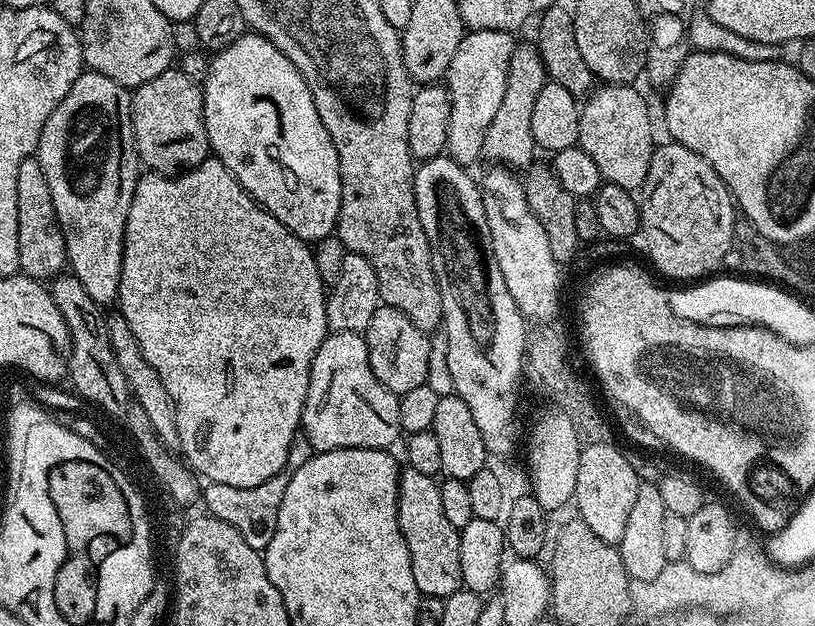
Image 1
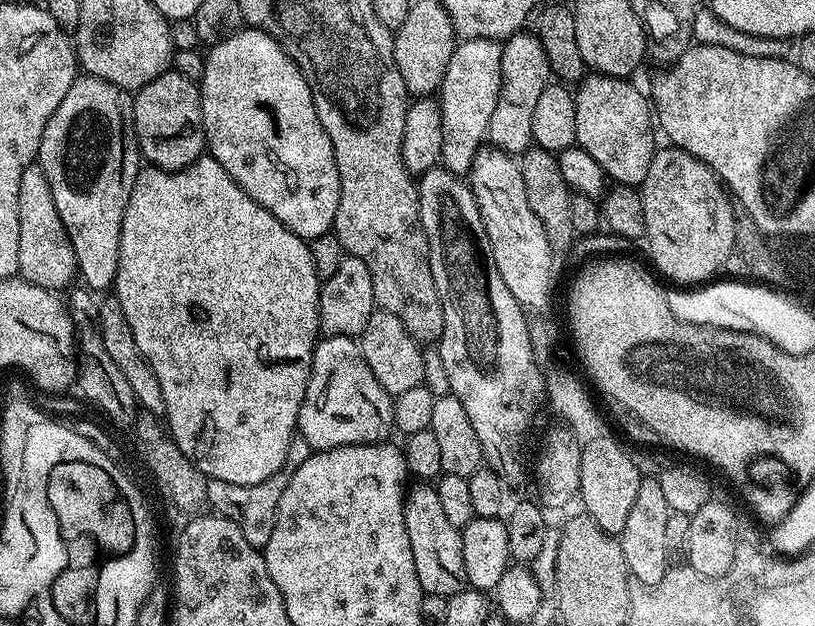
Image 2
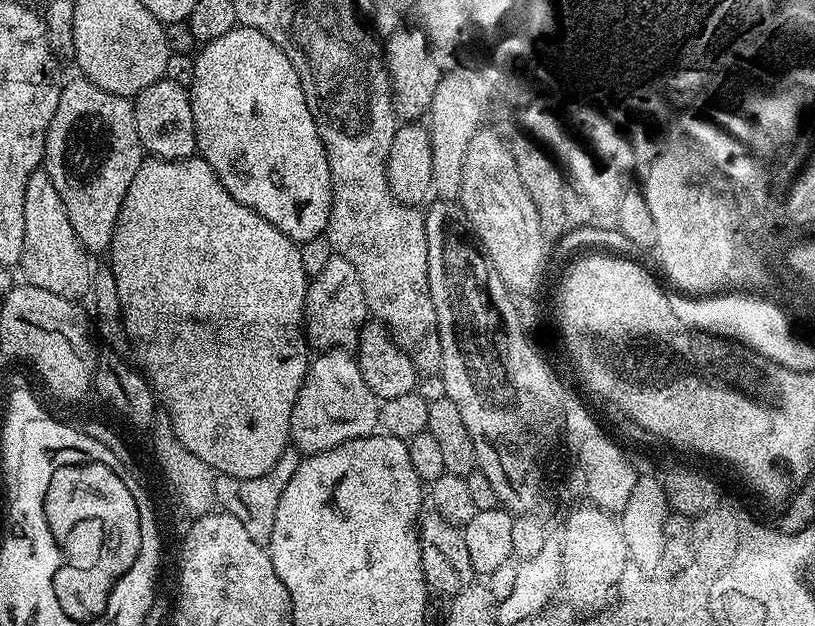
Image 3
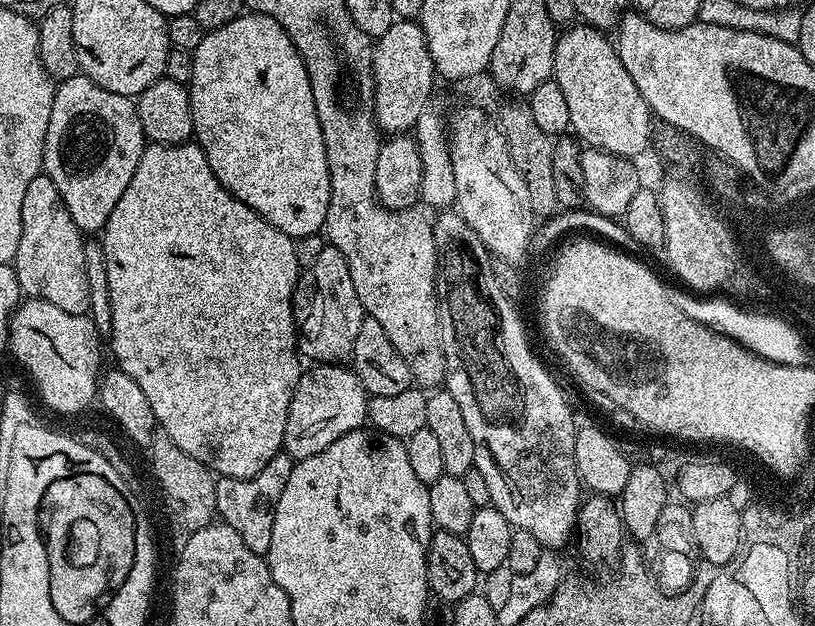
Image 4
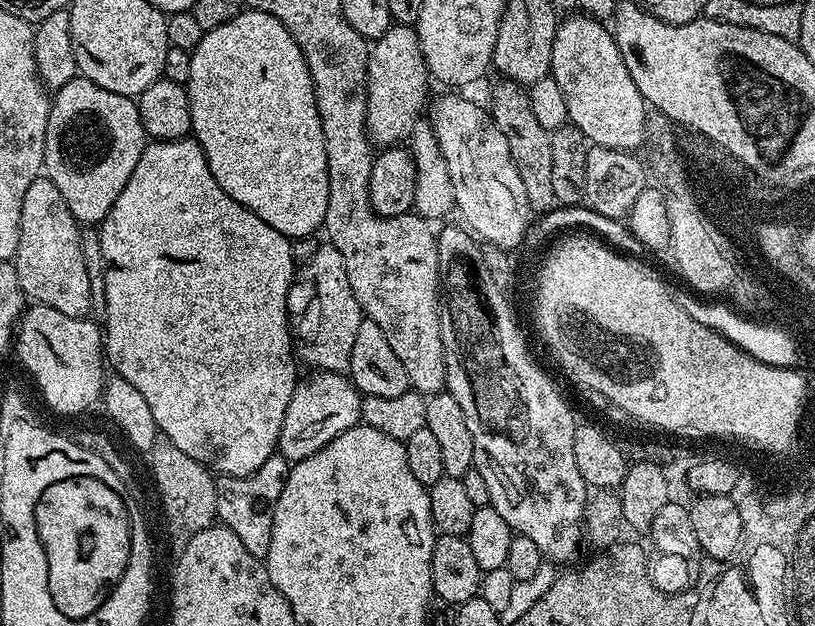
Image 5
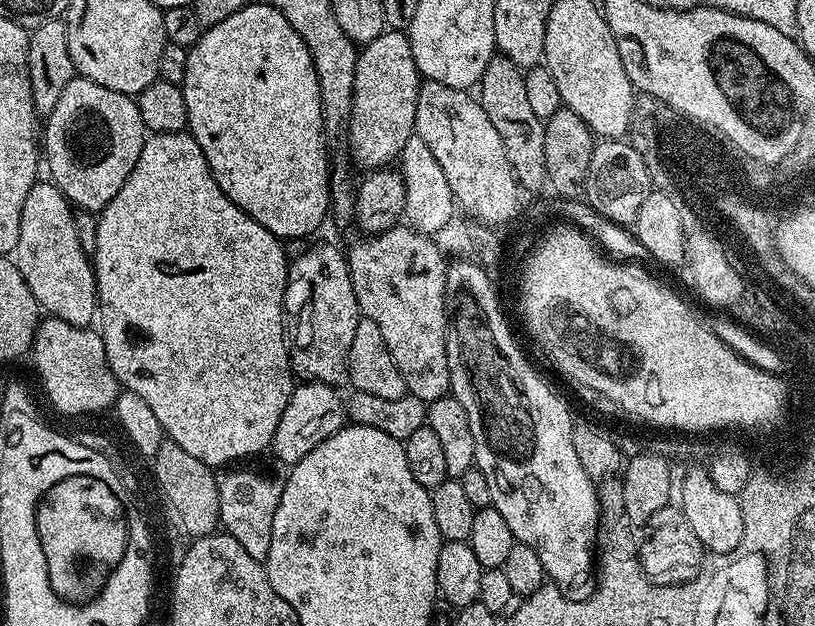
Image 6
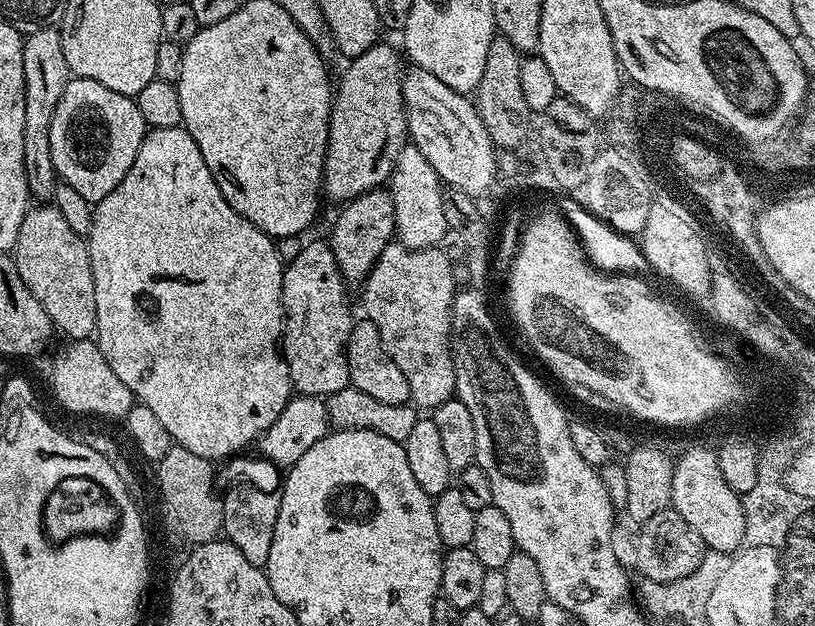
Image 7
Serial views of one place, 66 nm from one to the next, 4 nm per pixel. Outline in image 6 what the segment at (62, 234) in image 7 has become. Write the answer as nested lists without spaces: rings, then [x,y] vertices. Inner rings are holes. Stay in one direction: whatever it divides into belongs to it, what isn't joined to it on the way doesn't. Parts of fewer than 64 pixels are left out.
[[[51,182],[35,184],[30,194],[26,194],[26,202],[22,202],[22,222],[18,226],[14,263],[26,286],[30,286],[30,294],[34,294],[34,298],[48,316],[62,318],[62,322],[70,322],[70,326],[86,328],[98,316],[96,269],[89,253],[82,250],[82,242],[78,242],[78,230],[74,230],[73,211],[72,205],[62,195],[58,185]]]

